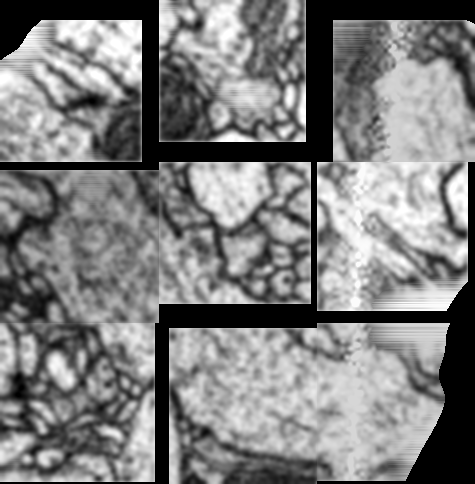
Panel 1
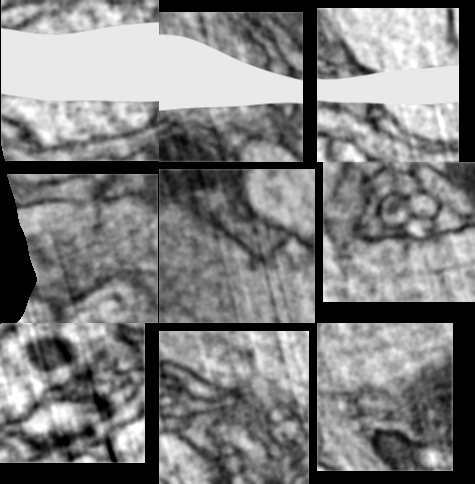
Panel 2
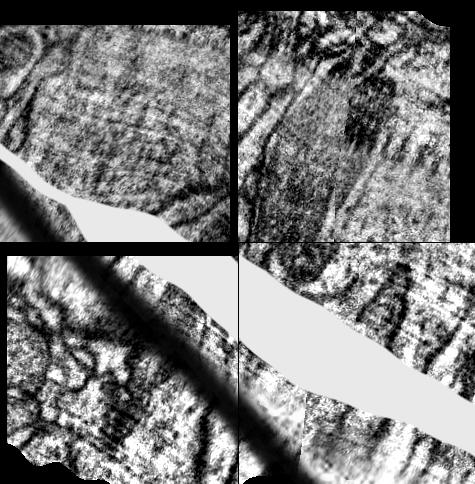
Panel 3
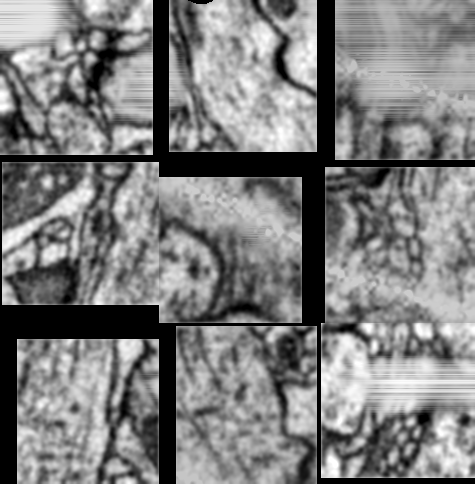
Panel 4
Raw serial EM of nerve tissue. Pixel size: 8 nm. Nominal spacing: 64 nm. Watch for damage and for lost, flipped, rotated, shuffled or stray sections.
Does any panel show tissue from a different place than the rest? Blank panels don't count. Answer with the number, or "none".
3

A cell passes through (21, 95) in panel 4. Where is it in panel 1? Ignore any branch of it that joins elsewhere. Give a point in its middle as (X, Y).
(219, 115)

